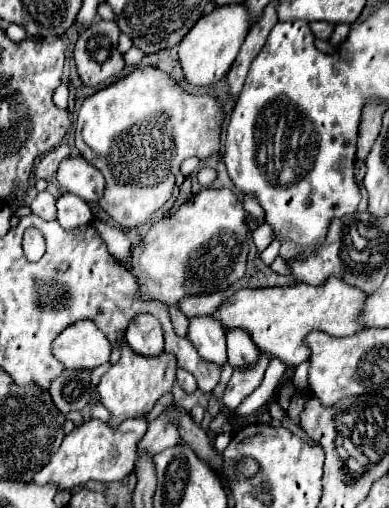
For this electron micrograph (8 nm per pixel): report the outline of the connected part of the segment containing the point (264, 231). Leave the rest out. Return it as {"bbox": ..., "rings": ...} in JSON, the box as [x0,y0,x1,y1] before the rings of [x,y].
{"bbox":[253,223,273,253],"rings":[[[261,223],[255,231],[253,231],[253,239],[259,247],[259,253],[273,241],[273,227],[269,223]]]}

